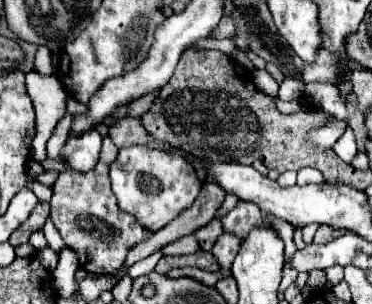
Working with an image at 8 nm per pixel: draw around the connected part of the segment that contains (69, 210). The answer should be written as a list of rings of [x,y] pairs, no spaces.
[[[109,135],[103,137],[101,159],[95,169],[87,173],[61,173],[53,185],[51,197],[51,219],[61,233],[67,247],[71,247],[81,261],[81,267],[93,275],[111,275],[121,269],[127,259],[127,253],[141,241],[149,239],[153,231],[139,225],[135,217],[117,207],[117,199],[111,193],[109,185],[109,165],[117,157],[117,147]]]

